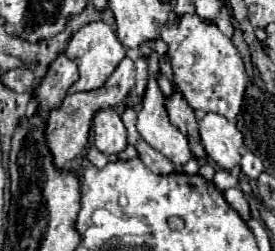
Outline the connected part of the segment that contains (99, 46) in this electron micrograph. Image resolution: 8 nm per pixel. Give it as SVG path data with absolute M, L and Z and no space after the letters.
M93 21L93 23L87 23L85 27L81 27L69 41L67 49L65 49L65 55L73 61L77 61L77 67L79 67L79 81L69 89L69 93L75 93L75 91L93 91L93 89L99 89L107 77L115 71L115 67L121 63L121 59L125 57L125 47L121 45L121 41L117 39L115 31L103 23L103 21Z

